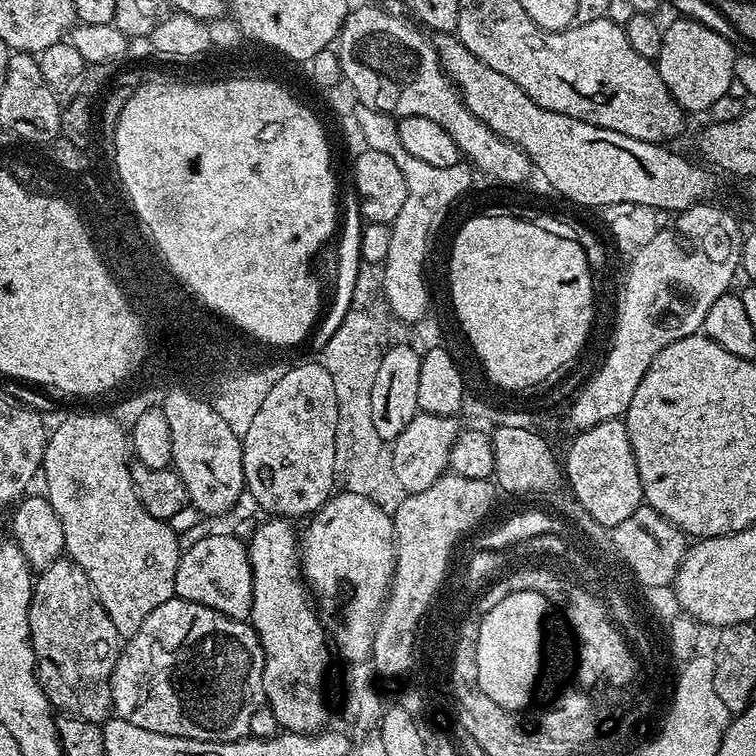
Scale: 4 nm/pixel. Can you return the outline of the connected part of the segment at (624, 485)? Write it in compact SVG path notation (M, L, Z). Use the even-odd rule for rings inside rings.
M617 418L598 422L598 426L577 431L575 435L568 457L562 460L566 482L575 494L575 501L580 502L594 520L611 530L643 505L644 491L630 446L630 434L623 419Z

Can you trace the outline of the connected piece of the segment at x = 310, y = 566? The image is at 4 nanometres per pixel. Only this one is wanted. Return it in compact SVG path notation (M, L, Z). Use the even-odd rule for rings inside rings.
M349 490L337 491L335 494L328 497L328 501L322 505L317 512L313 512L310 519L307 521L308 529L302 532L302 543L300 544L300 563L304 573L305 581L314 593L315 599L318 601L318 608L325 617L337 616L337 620L330 624L330 636L340 647L340 652L349 662L364 662L372 655L372 640L376 637L376 625L378 617L383 609L385 600L388 599L388 594L392 586L392 575L396 573L396 525L393 517L388 516L383 512L385 510L373 497L363 496L357 492Z

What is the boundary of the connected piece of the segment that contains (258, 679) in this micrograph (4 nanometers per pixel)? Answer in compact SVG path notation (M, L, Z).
M173 598L146 614L138 634L127 637L112 672L112 706L119 719L154 734L234 742L251 733L254 714L265 707L264 651L251 623L218 614L198 602Z

